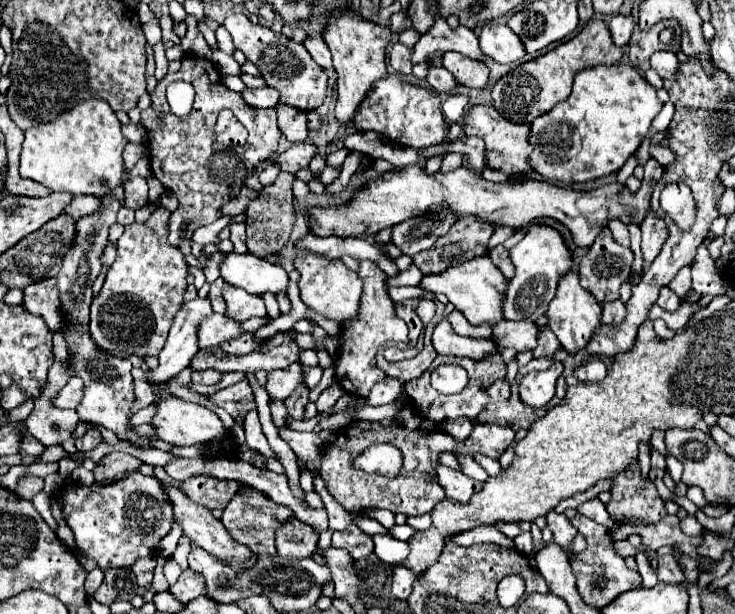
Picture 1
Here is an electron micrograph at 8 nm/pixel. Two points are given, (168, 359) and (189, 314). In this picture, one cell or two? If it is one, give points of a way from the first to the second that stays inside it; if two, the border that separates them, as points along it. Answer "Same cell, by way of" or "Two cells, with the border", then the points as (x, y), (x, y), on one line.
Same cell, by way of (181, 337)

